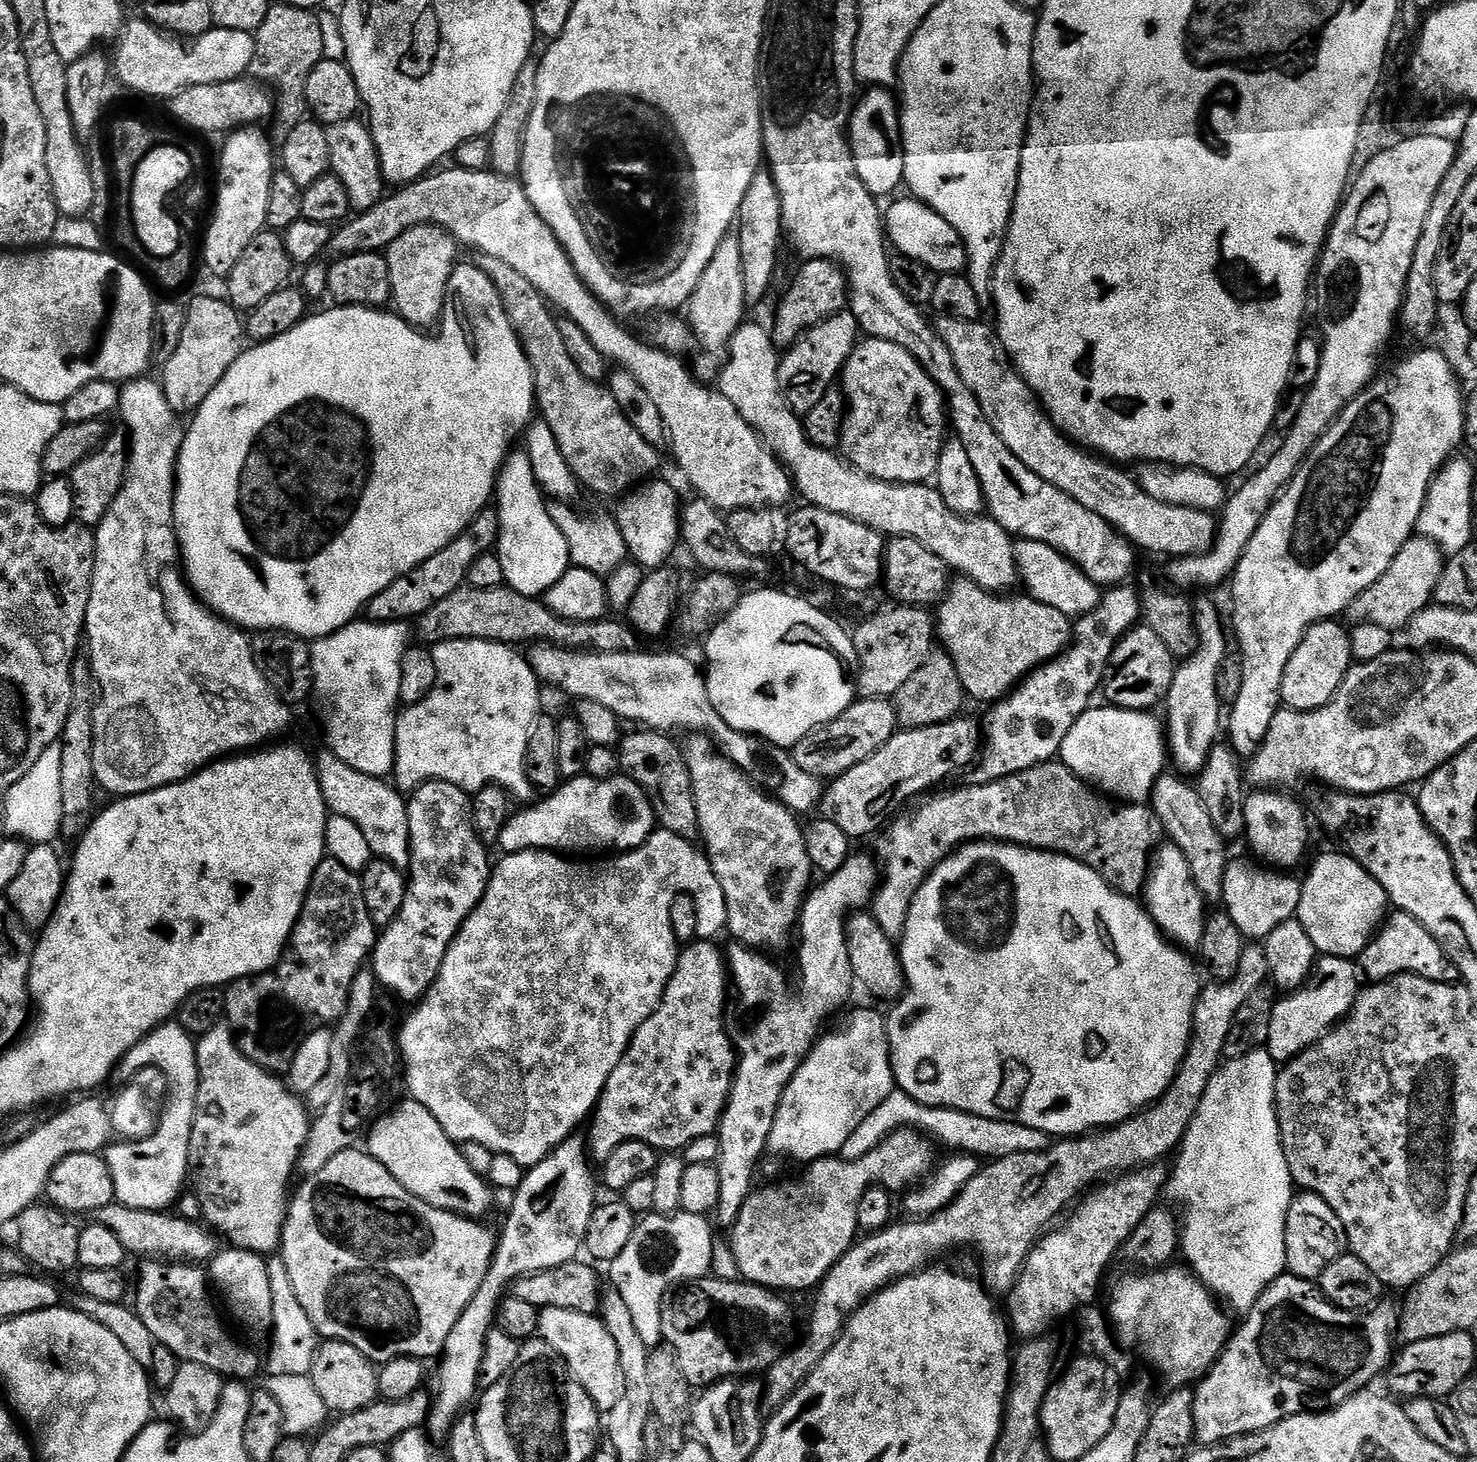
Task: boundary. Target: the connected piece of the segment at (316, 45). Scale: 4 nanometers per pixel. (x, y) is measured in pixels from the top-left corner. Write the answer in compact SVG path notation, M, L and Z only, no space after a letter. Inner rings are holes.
M287 2L273 3L269 7L262 26L255 33L256 45L250 69L251 79L276 91L274 96L274 120L280 134L287 134L306 116L304 91L310 70L324 59L322 50L322 26L315 11L290 6Z

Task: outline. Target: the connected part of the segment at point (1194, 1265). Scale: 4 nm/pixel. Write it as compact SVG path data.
M1260 1046L1237 1060L1229 1059L1221 1063L1220 1069L1210 1078L1210 1086L1206 1086L1206 1094L1198 1106L1198 1114L1194 1122L1188 1128L1184 1139L1175 1157L1176 1169L1170 1172L1166 1180L1166 1196L1169 1196L1176 1204L1184 1204L1184 1216L1182 1212L1182 1256L1185 1256L1187 1267L1195 1272L1197 1278L1209 1288L1213 1296L1219 1298L1233 1313L1251 1312L1260 1295L1265 1292L1279 1276L1285 1275L1288 1266L1288 1251L1286 1250L1286 1222L1288 1211L1294 1199L1294 1185L1288 1159L1284 1153L1284 1143L1280 1137L1280 1123L1276 1113L1276 1077L1278 1075L1278 1062L1268 1053L1267 1047Z

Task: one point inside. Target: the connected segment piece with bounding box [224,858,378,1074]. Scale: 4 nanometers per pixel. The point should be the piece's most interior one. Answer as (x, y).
(270, 1015)

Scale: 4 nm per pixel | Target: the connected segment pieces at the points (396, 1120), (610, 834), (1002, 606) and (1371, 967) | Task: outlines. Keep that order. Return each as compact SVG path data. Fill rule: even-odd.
M404 1098L389 1116L381 1115L370 1131L366 1145L368 1155L382 1162L392 1177L406 1186L410 1194L422 1198L422 1202L430 1202L430 1206L438 1206L438 1210L467 1216L470 1220L480 1220L491 1210L494 1192L489 1181L470 1170L461 1145L438 1126L438 1118L434 1118L422 1102Z
M587 774L578 776L574 780L570 780L561 783L560 787L555 792L545 795L544 800L541 804L536 805L534 808L528 809L526 812L517 811L510 819L506 822L503 834L500 839L501 846L504 846L504 852L511 854L513 852L526 852L529 850L547 850L557 854L580 854L576 852L604 852L600 854L616 854L632 852L636 848L640 848L642 845L648 842L648 837L653 832L657 831L658 825L656 822L656 812L652 809L652 803L648 801L648 794L642 790L642 786L638 786L630 777L623 774L610 778L609 780L596 780L594 777Z
M956 578L951 581L948 597L944 599L944 603L939 605L938 608L939 643L943 645L947 651L948 657L954 662L954 666L958 670L958 678L962 682L965 693L967 693L971 699L973 696L974 699L981 700L982 703L988 704L987 706L995 705L997 702L1005 699L1005 697L1007 697L1030 672L1063 655L1074 639L1073 621L1066 614L1062 614L1062 610L1054 610L1054 606L1046 606L1042 602L1033 600L1032 597L1027 594L1021 594L1021 596L1012 595L1016 594L997 594L995 592L987 592L985 588L978 586L970 579Z
M1396 910L1385 919L1366 951L1358 957L1359 967L1369 981L1392 980L1395 976L1421 976L1427 980L1440 980L1444 984L1454 984L1460 980L1460 972L1448 958L1443 946L1412 916Z

